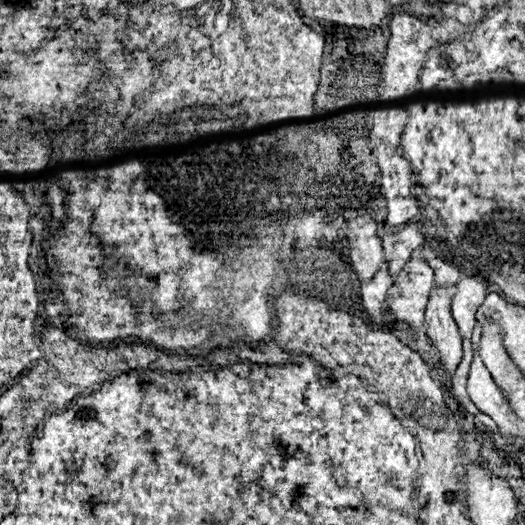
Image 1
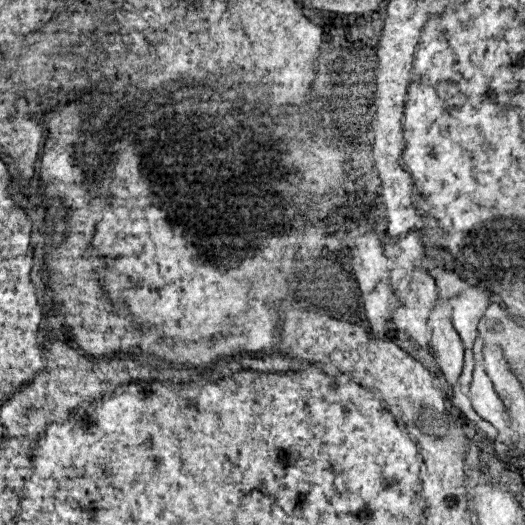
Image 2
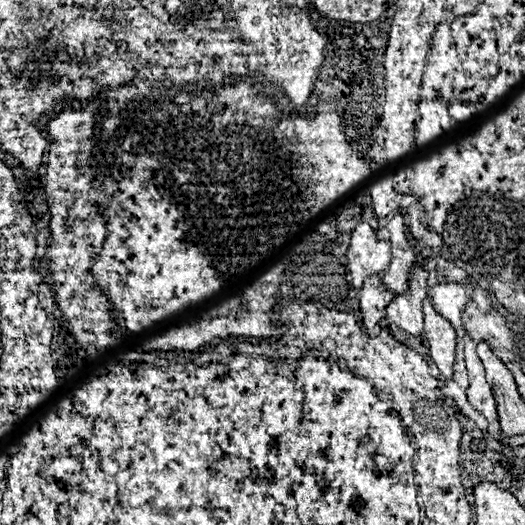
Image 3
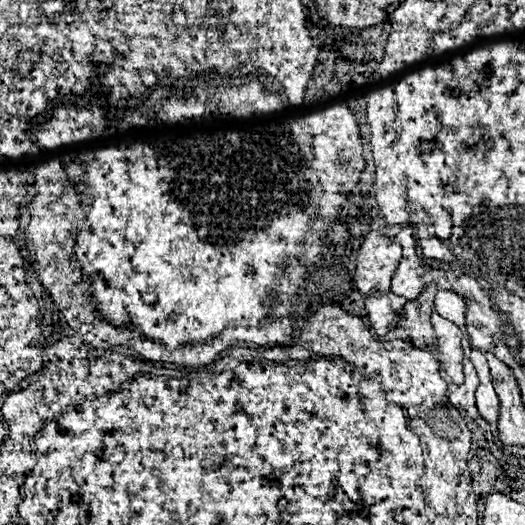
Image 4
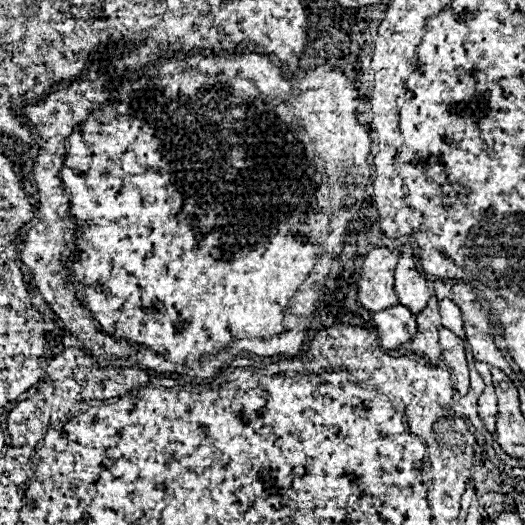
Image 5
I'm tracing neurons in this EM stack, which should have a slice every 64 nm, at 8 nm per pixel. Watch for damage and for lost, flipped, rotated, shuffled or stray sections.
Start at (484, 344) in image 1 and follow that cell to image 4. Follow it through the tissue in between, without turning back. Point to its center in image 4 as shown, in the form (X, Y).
(518, 427)

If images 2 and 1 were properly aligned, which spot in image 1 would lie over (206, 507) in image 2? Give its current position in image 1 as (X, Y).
(205, 500)

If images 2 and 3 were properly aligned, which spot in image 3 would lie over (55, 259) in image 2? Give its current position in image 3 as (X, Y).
(63, 271)

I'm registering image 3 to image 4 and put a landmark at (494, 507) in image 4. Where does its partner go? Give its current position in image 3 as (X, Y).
(489, 503)

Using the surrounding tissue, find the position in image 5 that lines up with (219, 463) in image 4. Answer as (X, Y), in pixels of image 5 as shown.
(221, 471)

